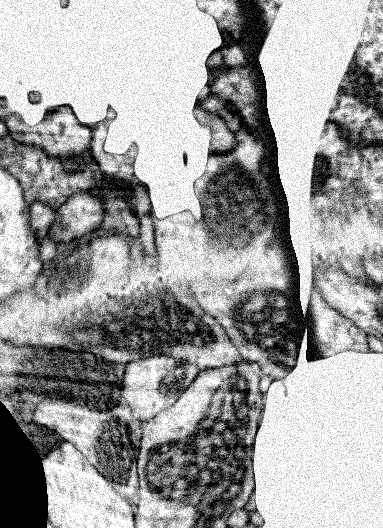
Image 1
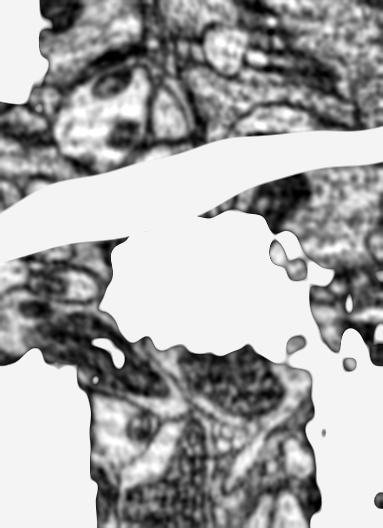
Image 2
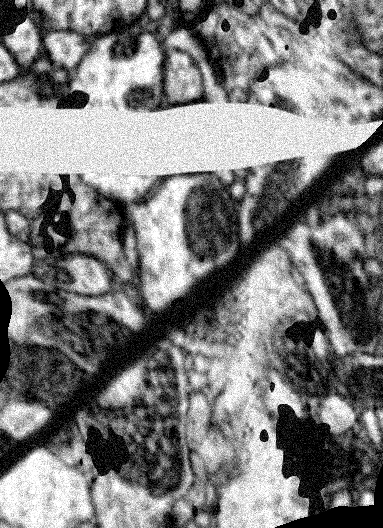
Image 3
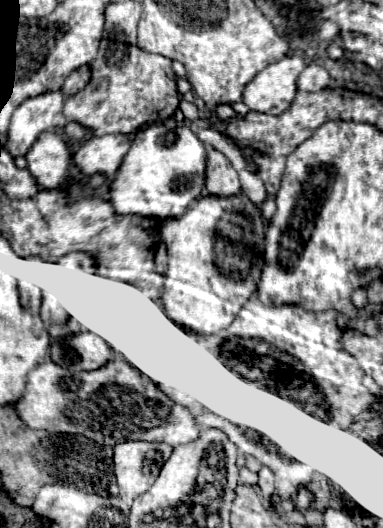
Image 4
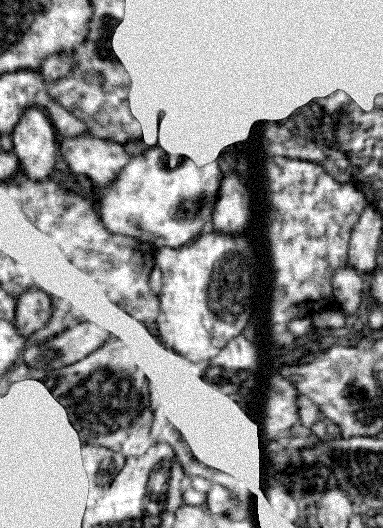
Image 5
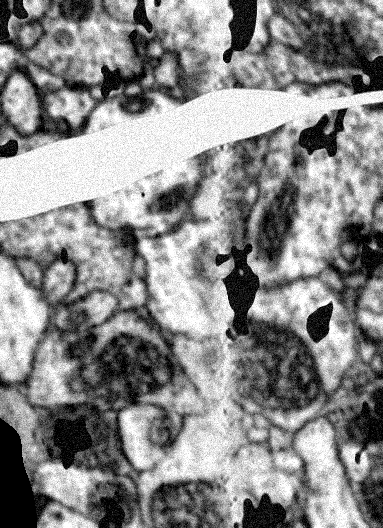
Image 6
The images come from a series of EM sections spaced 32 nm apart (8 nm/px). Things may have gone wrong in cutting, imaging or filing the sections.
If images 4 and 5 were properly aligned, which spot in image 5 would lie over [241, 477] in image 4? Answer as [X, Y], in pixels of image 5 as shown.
[184, 499]

